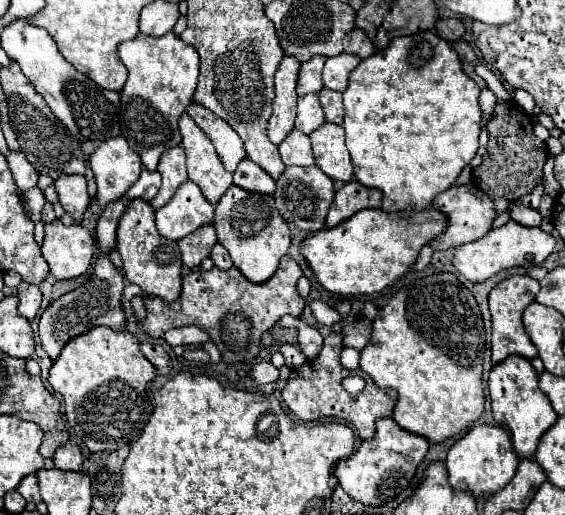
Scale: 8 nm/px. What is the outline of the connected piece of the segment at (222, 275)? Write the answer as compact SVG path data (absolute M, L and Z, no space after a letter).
M285 256L277 268L277 272L271 276L271 280L267 280L265 284L251 284L239 270L229 268L229 270L217 270L211 268L209 272L205 270L195 270L191 272L185 280L183 280L183 290L181 290L181 298L177 298L175 302L161 302L161 298L145 298L145 306L147 306L147 318L143 322L139 322L139 326L153 338L161 338L169 328L183 328L183 326L199 326L201 330L205 330L211 340L215 342L215 346L219 348L221 356L225 362L237 362L237 354L229 352L223 346L221 340L221 318L225 318L227 314L239 312L247 318L251 318L253 328L251 328L251 344L247 348L247 352L243 352L245 356L253 356L253 360L257 358L259 352L259 338L265 330L273 328L277 324L277 320L285 314L291 314L295 318L301 316L303 308L305 308L305 300L299 298L295 284L301 278L301 268L299 264L291 258Z

